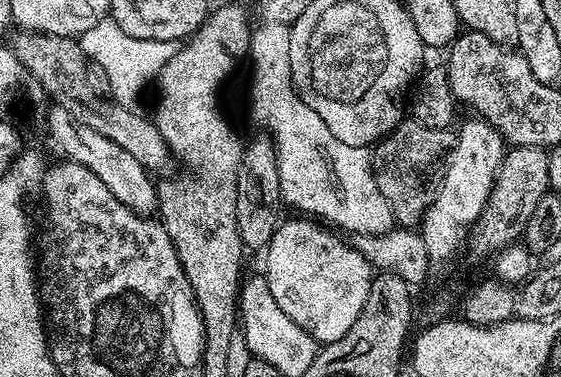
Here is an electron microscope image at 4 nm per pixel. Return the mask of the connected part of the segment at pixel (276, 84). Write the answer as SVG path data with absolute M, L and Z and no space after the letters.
M262 23L260 27L261 29L253 32L253 40L249 44L248 59L253 60L253 93L249 96L249 108L253 111L254 118L266 128L262 129L271 134L273 146L277 149L282 201L288 206L290 204L291 207L298 208L301 211L298 213L320 218L326 225L336 226L342 233L351 232L354 237L383 235L393 230L395 228L393 211L387 198L379 194L370 153L363 148L347 146L347 142L339 142L339 138L335 138L335 134L327 130L327 122L323 122L323 118L319 118L319 114L315 114L315 110L311 110L307 102L297 97L289 65L290 25Z

